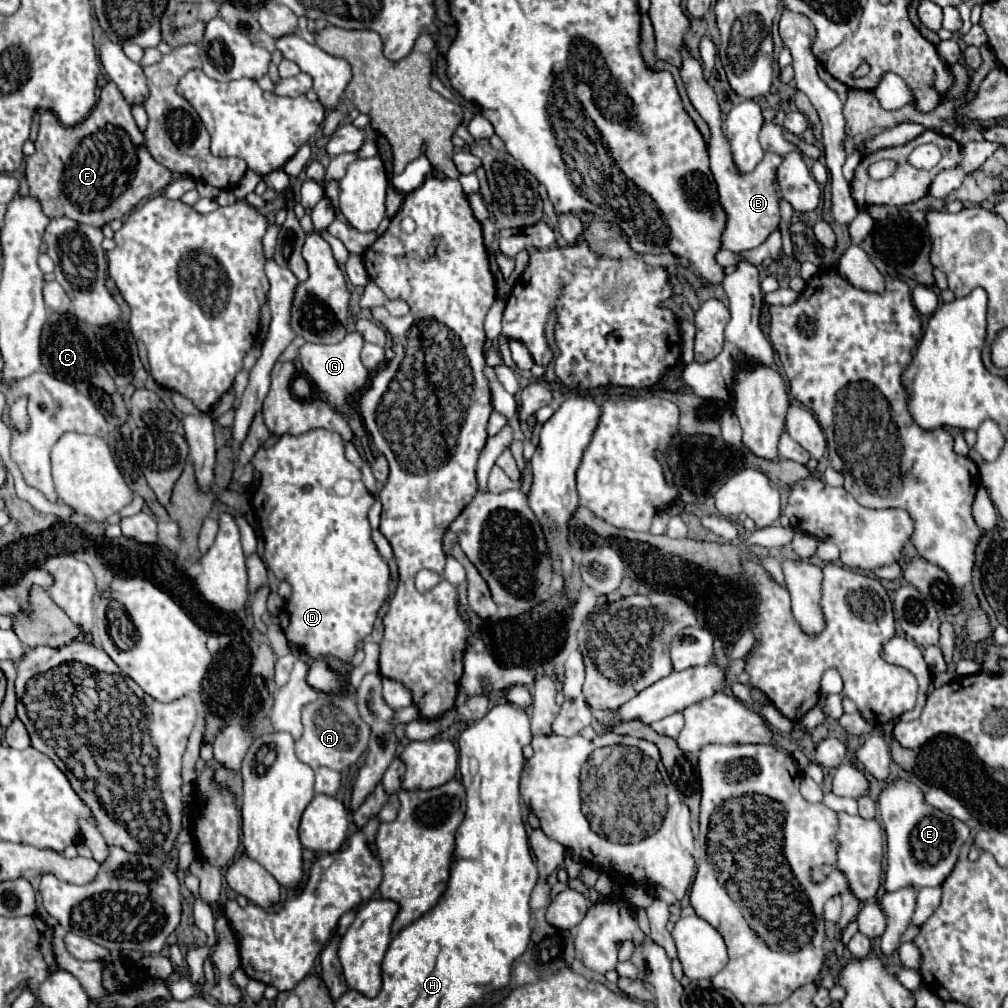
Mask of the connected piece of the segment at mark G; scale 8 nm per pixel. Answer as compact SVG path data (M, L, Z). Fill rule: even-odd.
M347 332L347 336L337 342L337 344L311 344L305 342L299 348L299 360L301 360L301 368L305 370L305 374L309 374L309 378L315 382L315 386L323 392L323 396L339 410L349 410L351 414L357 416L355 408L351 406L351 394L359 392L361 388L365 388L365 384L369 382L369 372L367 368L361 364L359 360L359 352L363 346L363 338L359 332Z

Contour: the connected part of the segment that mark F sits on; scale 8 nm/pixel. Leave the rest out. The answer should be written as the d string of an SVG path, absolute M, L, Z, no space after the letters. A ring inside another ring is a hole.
M111 80L101 88L101 96L93 112L75 126L63 126L49 110L41 112L41 126L35 146L37 152L27 158L27 182L31 196L39 198L43 212L49 218L69 216L81 224L103 226L115 218L125 218L137 202L155 192L161 192L173 180L171 172L163 164L155 162L155 158L151 158L151 154L147 152L143 134L131 114L131 106Z

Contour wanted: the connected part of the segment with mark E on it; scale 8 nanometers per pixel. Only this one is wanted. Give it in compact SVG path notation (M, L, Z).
M895 778L879 792L879 812L887 832L887 892L903 886L939 886L953 870L969 826L923 802L923 790L905 778Z

